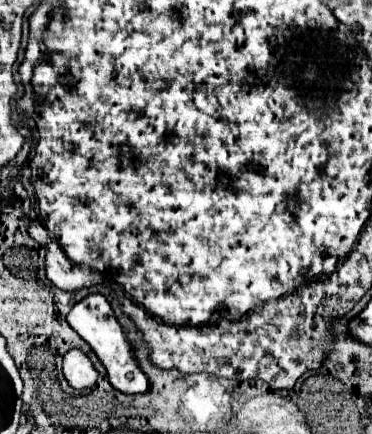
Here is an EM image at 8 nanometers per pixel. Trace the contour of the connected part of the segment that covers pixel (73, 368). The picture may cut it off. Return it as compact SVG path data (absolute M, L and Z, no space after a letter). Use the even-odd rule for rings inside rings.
M69 350L63 356L63 374L73 388L91 388L97 380L97 370L83 350Z

